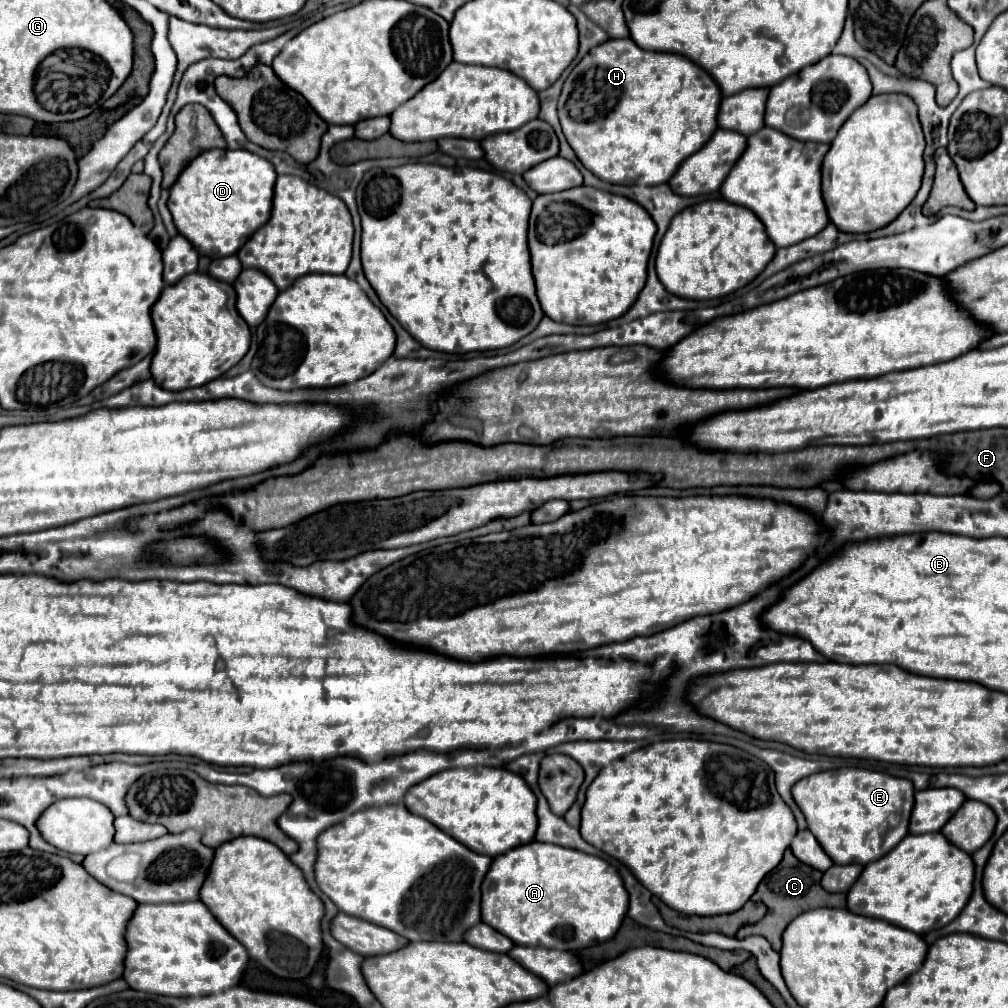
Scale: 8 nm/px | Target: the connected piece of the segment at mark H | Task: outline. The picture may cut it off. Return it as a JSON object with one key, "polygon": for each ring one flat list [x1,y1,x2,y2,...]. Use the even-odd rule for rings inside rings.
{"polygon":[[608,39,608,43,602,43,600,47,594,47,592,51,588,51,588,55,582,57,582,61,572,69,572,73,564,81,560,103,558,103,558,117,560,117,564,137,570,143,570,147,574,149,576,157,598,179,608,181,608,183,624,183,624,185,656,185,656,183,666,183,676,173,680,163,688,155,696,153,712,137,712,133,718,127,718,123,716,123,718,105,720,105,720,89,718,89,718,85,714,83,714,79,704,69,700,69,690,59,686,59,682,55,672,55,672,53,644,51,632,39]]}

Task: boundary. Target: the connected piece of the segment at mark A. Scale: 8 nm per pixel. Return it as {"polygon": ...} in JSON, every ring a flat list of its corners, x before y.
{"polygon":[[532,841,526,845,520,845,512,851,506,851,498,857,494,857,488,875,484,875,484,883,482,883,482,921,488,923,492,929,500,931,502,935,508,935,508,939,512,939,512,943,516,945,528,945,528,947,552,947,552,949,562,949,562,951,576,951,576,949,584,949,590,945,598,945,604,943,608,939,612,939,624,919,628,911,628,893,624,889,624,883,618,875,618,871,604,859,588,855,588,853,580,853,576,849,568,849,568,847,560,847,560,845,552,845,552,843,540,843,540,841]]}

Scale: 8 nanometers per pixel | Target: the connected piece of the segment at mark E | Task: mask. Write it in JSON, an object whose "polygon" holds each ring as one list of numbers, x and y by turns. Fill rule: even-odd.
{"polygon":[[856,767,804,777,792,787,792,797,826,855,840,865,868,865,892,851,908,835,910,811,914,807,914,787,908,779]]}

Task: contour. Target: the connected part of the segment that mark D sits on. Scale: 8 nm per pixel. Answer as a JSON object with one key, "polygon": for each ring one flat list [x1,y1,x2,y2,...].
{"polygon":[[212,149,200,153,170,187,168,209,180,235,184,235,200,255,210,259,228,257,250,239,250,235,270,219,276,171,272,163,250,153]]}

